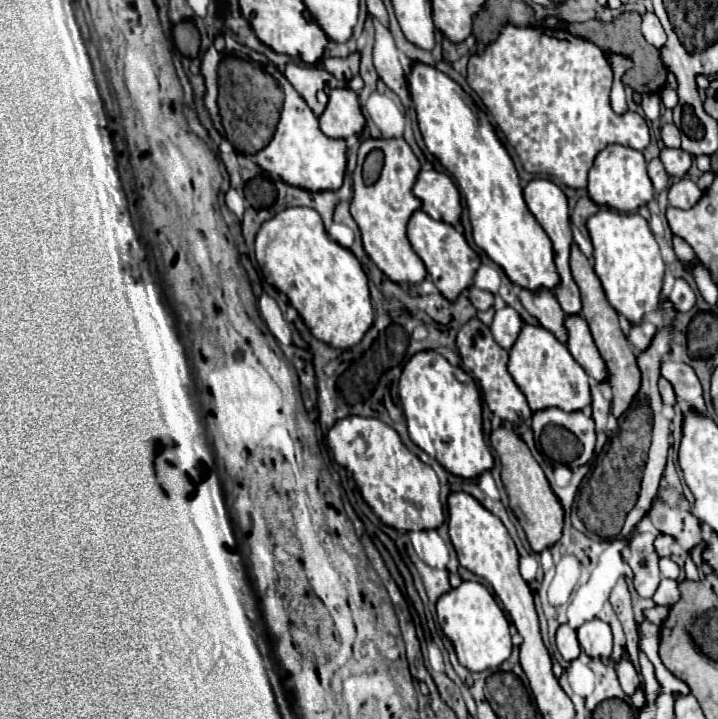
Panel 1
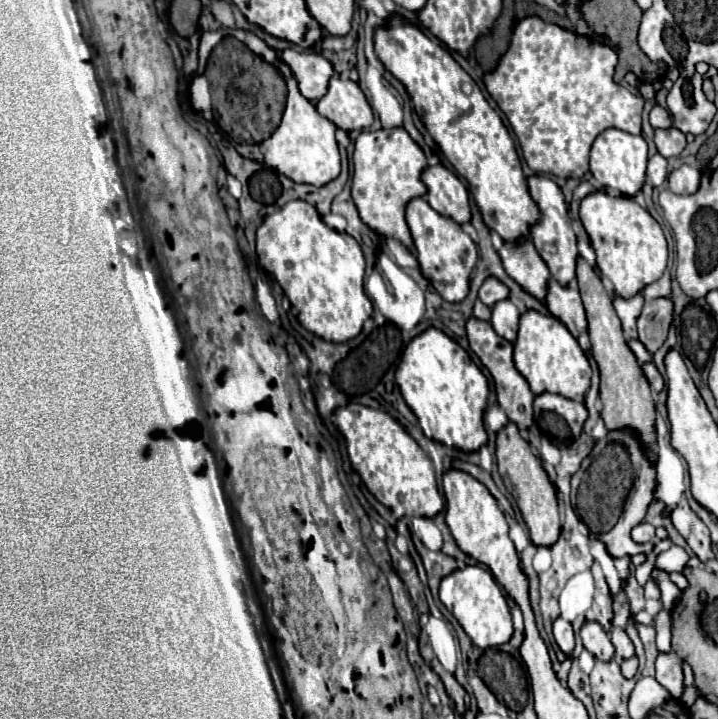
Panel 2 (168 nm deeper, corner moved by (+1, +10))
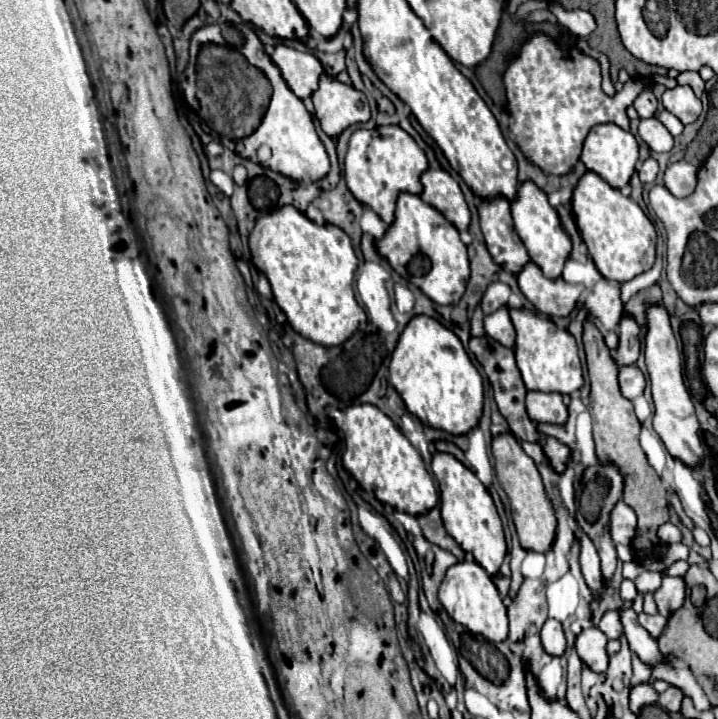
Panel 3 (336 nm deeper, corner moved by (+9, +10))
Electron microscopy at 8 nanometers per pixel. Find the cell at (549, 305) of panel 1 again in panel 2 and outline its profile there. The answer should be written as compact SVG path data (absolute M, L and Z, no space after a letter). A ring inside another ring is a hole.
M529 239L525 243L519 243L519 245L503 243L499 257L503 261L507 275L513 281L517 281L535 299L545 301L547 283L549 283L551 275L549 275L545 261L541 261L539 253L535 251L535 247Z

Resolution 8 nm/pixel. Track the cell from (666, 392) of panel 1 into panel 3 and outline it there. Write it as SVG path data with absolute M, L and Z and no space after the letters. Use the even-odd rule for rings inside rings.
M627 365L627 367L619 367L619 387L621 387L621 395L627 399L635 399L639 395L643 395L645 389L645 377L639 371L637 365Z

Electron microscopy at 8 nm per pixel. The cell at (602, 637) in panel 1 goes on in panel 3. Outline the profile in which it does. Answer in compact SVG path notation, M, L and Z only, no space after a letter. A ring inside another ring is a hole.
M597 627L581 631L581 635L575 641L577 655L595 673L603 673L607 669L607 665L609 665L605 645L607 645L607 637Z

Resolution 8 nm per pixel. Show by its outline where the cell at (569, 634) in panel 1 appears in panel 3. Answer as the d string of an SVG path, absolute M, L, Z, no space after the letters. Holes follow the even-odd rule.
M547 619L543 629L541 629L541 645L545 649L545 653L561 657L565 651L565 633L559 621L555 619Z

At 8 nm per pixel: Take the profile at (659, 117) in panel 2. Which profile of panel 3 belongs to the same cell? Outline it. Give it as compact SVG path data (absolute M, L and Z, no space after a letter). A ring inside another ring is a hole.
M643 89L639 95L637 95L637 99L633 101L633 107L637 109L637 113L639 113L639 117L653 117L655 115L655 111L657 111L657 99L655 99L655 95L651 93L651 89Z

